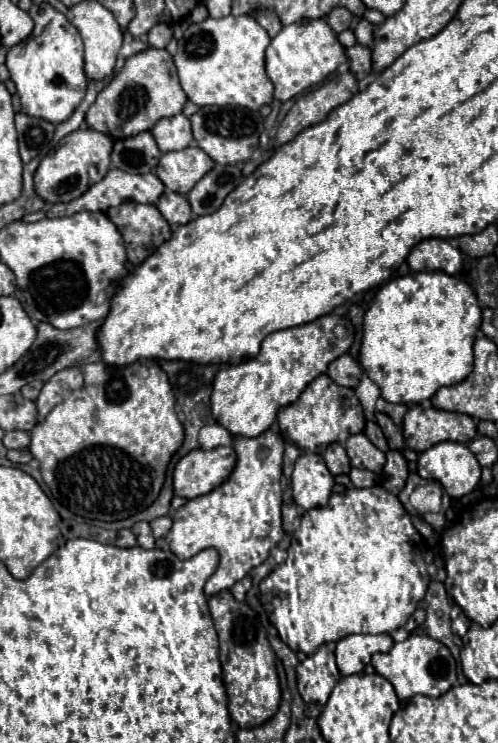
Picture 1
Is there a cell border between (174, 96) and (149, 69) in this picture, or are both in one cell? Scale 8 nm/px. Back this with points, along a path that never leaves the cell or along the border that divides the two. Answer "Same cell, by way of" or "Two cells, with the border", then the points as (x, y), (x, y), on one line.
Same cell, by way of (164, 83)

